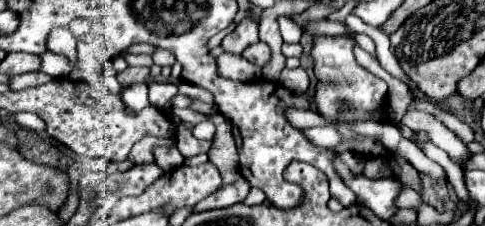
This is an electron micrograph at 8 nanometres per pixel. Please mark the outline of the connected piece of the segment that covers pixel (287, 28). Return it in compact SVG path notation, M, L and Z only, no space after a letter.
M277 17L277 23L279 23L279 29L281 29L285 43L297 43L301 39L303 31L291 17Z

